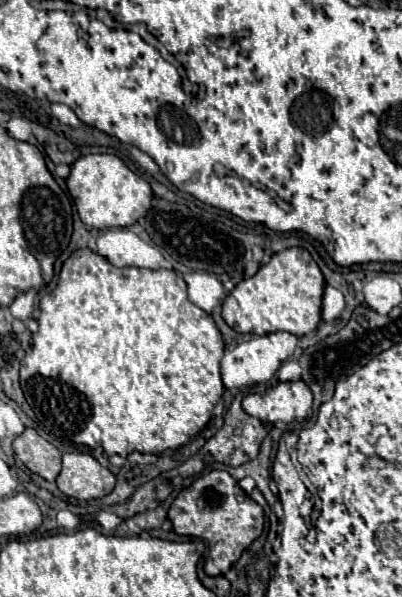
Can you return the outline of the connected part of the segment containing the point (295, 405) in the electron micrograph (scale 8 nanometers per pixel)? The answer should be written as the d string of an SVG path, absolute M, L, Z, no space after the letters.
M277 382L263 394L247 394L243 410L261 422L303 422L311 414L313 394L305 382Z

